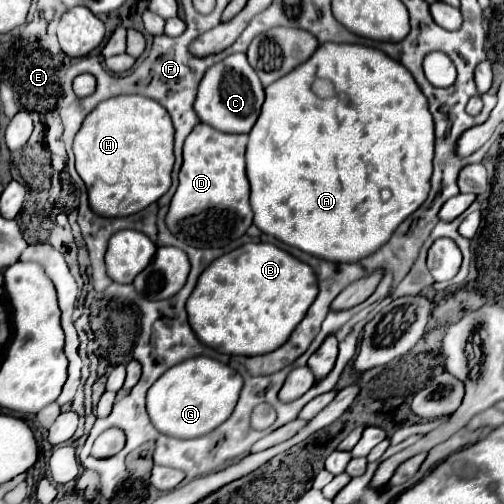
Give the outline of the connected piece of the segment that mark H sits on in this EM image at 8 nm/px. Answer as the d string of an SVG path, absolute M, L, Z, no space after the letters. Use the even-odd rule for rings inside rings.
M142 95L102 101L82 123L74 139L76 171L88 187L88 201L102 217L128 217L158 201L170 189L174 165L174 127L168 111Z

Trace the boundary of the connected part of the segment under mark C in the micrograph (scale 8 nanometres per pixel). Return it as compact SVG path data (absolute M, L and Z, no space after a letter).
M234 53L206 71L206 75L198 87L198 97L196 97L194 109L200 117L200 121L204 121L206 125L210 125L218 131L248 133L260 115L262 103L264 103L264 89L262 89L262 83L258 79L256 71L250 67L246 55Z

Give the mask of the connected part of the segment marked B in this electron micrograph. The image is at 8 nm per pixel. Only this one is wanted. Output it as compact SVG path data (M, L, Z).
M246 243L222 257L218 257L202 275L188 299L188 321L196 337L226 355L264 355L286 343L294 327L304 319L308 307L318 295L314 271L294 259L290 253L270 243Z

